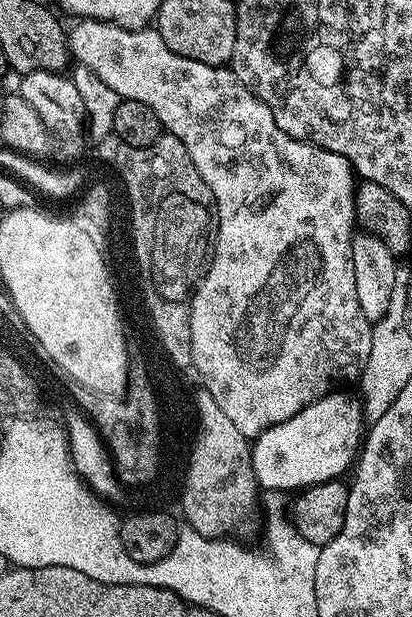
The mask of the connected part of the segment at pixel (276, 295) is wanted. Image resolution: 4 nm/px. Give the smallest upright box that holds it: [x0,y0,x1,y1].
[68,20,373,438]

